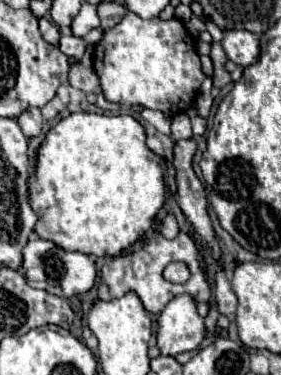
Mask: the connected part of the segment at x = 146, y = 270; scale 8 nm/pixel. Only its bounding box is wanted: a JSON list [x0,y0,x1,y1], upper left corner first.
[102,231,210,313]

